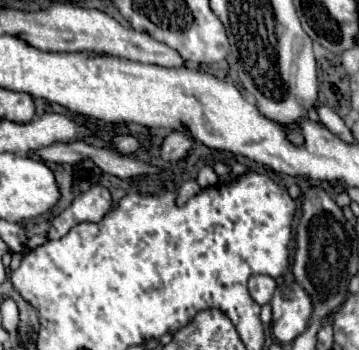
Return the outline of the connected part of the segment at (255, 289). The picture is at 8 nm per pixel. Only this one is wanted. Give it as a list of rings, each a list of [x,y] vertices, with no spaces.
[[[252,276],[248,280],[248,290],[250,290],[250,296],[260,304],[268,304],[272,300],[272,294],[274,294],[274,288],[276,288],[276,282],[270,278],[270,276]]]

